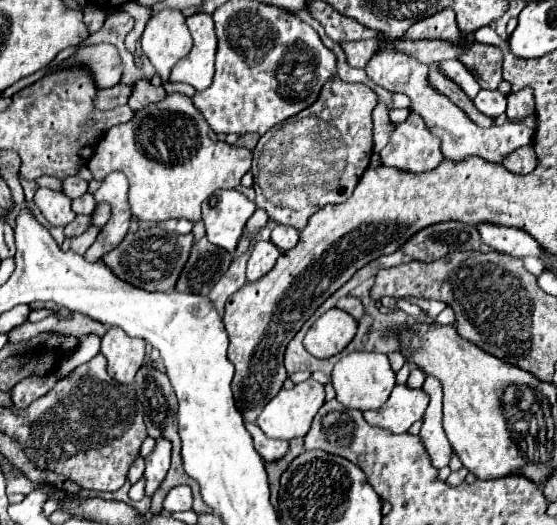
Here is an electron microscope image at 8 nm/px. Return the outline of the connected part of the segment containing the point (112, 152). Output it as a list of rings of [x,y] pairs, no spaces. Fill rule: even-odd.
[[[173,93],[167,95],[165,101],[157,105],[149,105],[149,109],[139,109],[133,115],[133,121],[125,125],[115,125],[105,133],[99,141],[95,155],[89,159],[87,167],[93,173],[93,179],[103,179],[111,171],[123,171],[129,179],[129,205],[133,215],[143,221],[163,221],[163,219],[201,219],[201,203],[215,191],[215,189],[235,189],[241,177],[251,169],[251,151],[247,147],[229,145],[217,137],[205,125],[205,117],[193,105],[191,97]]]

